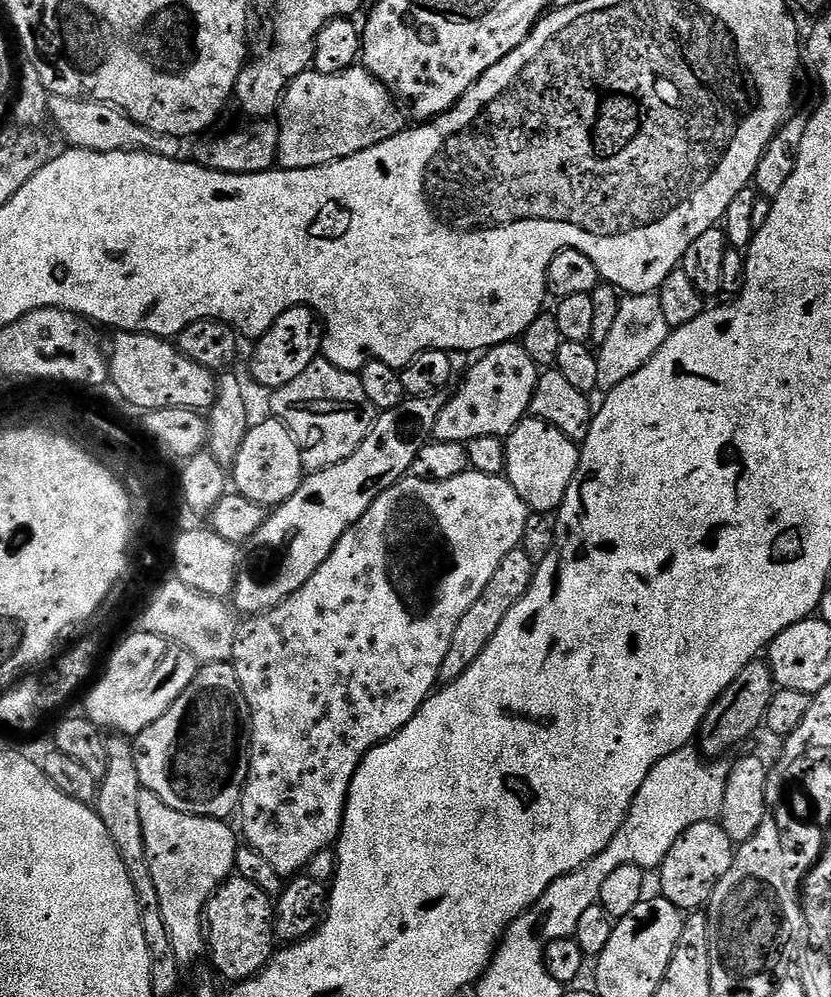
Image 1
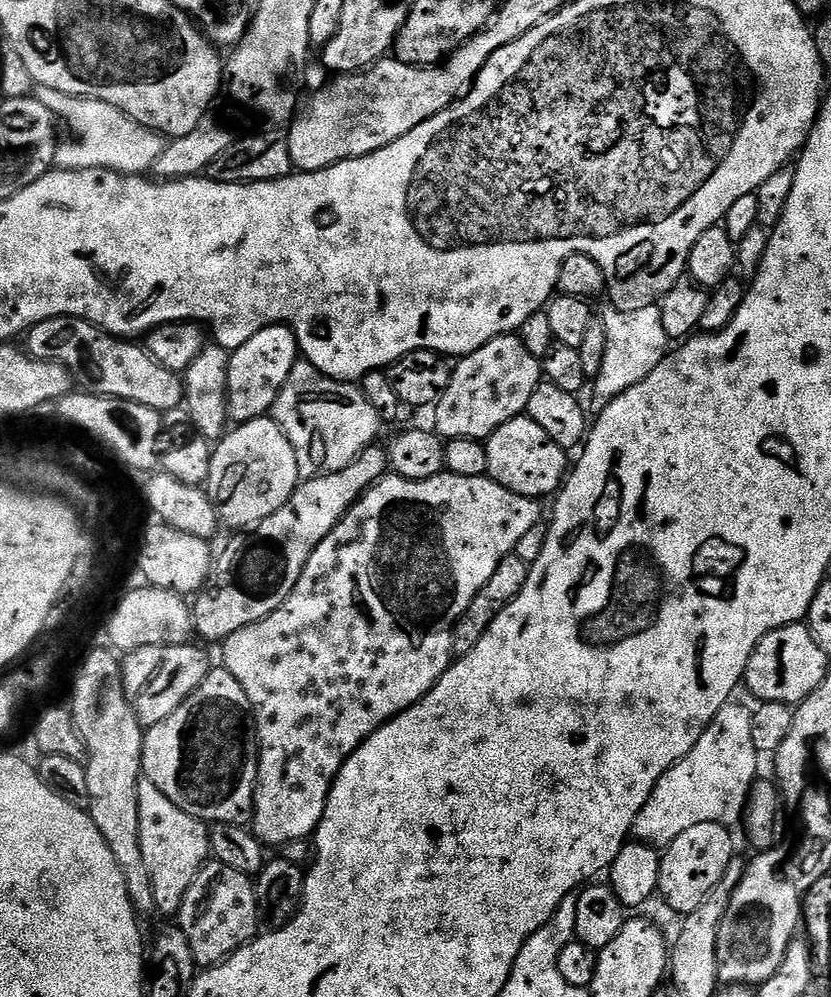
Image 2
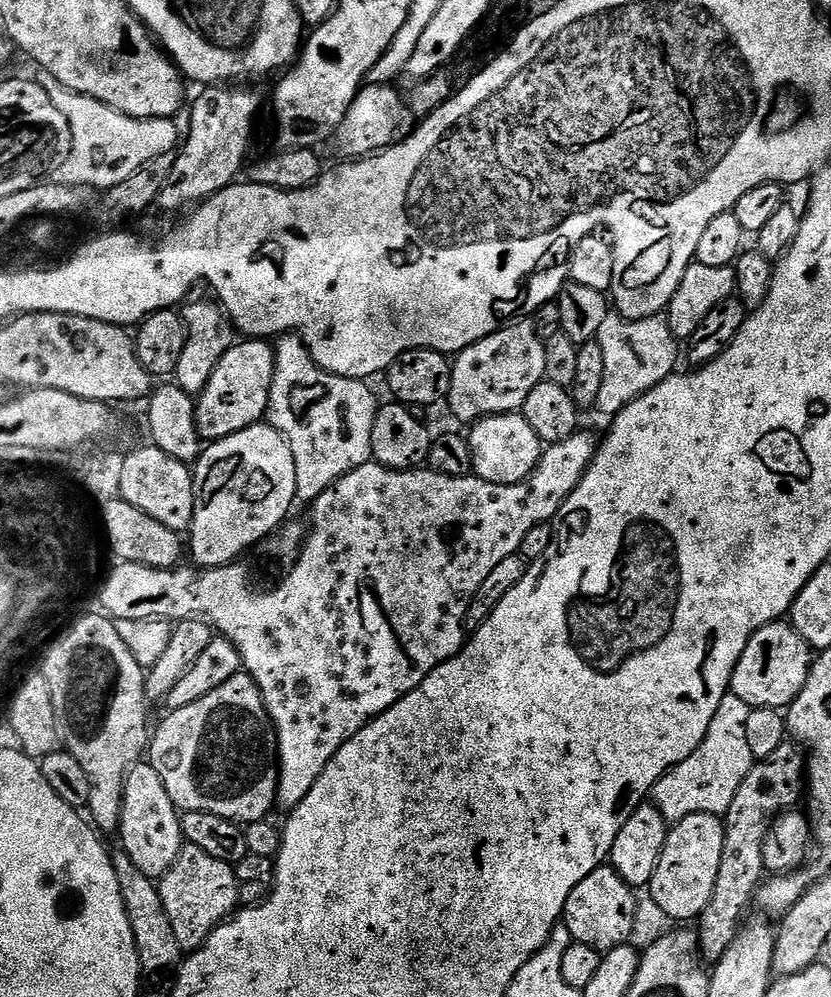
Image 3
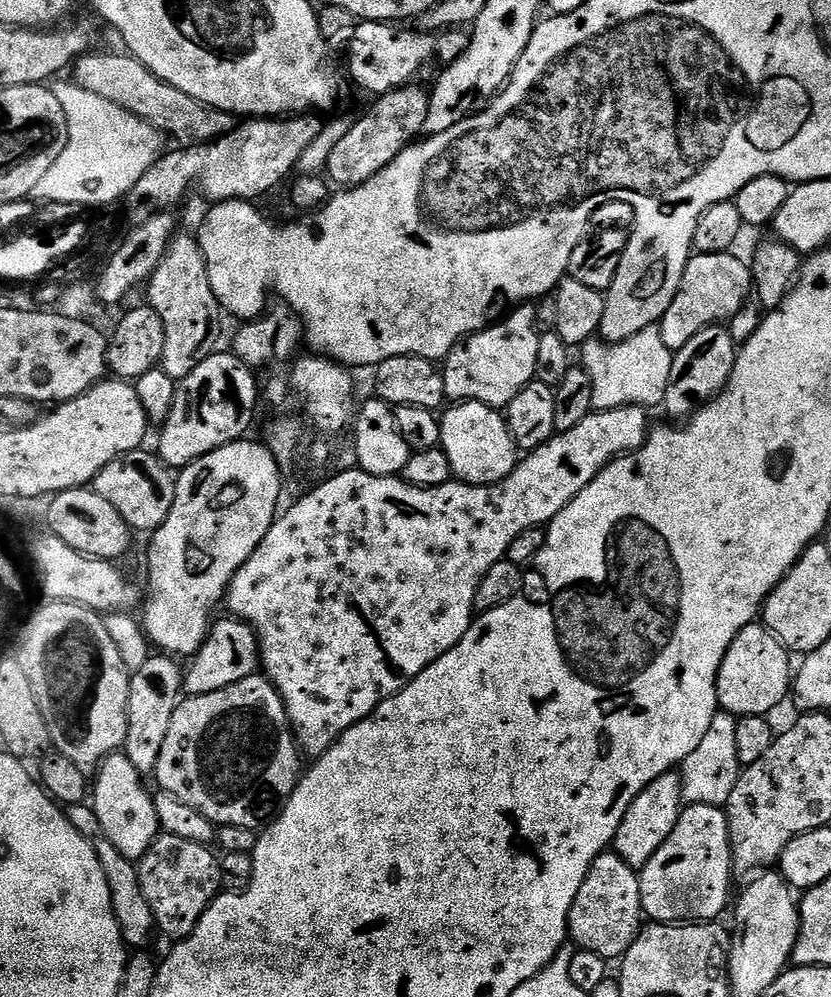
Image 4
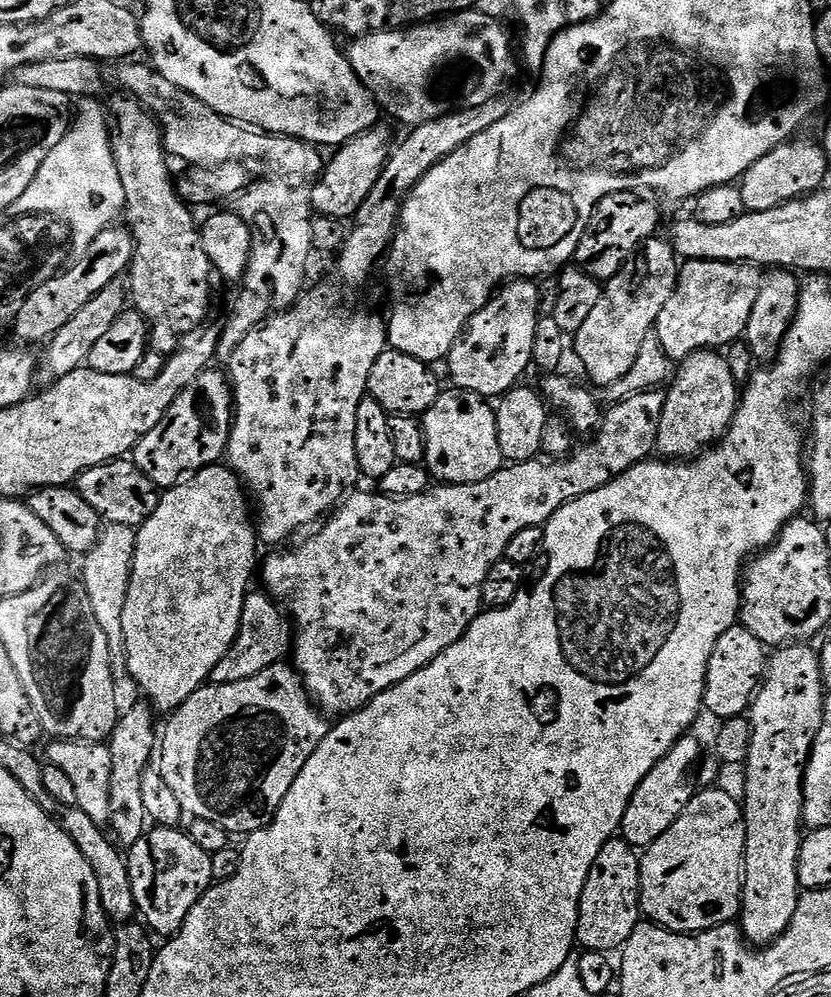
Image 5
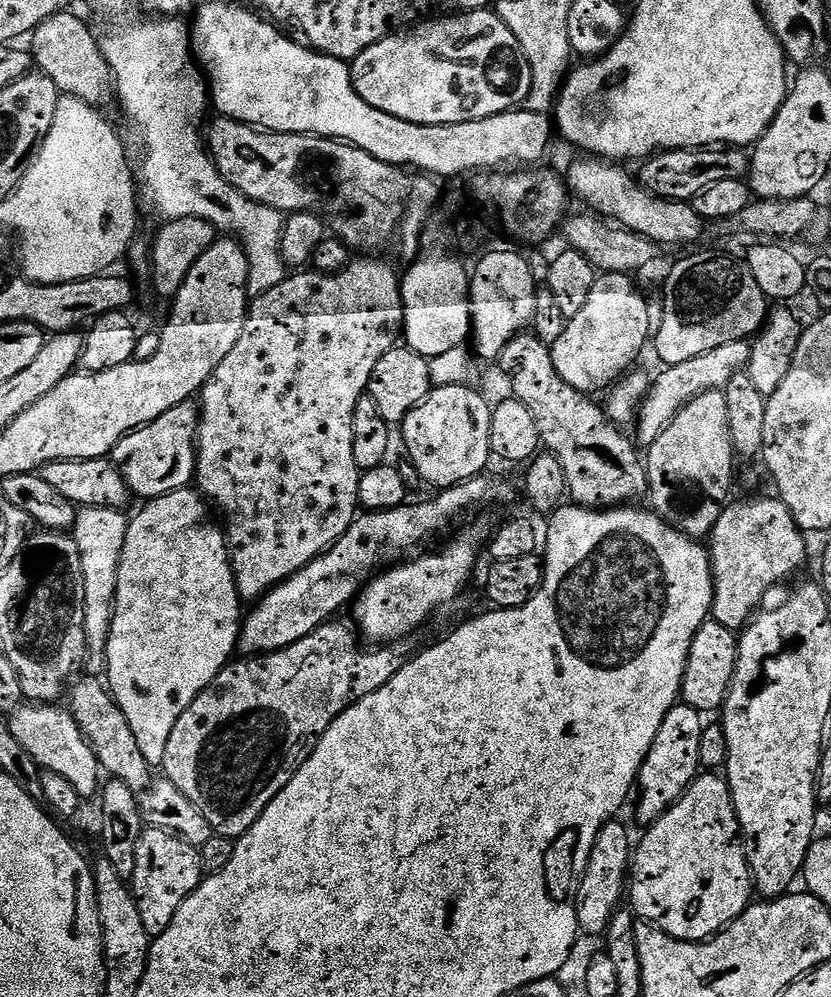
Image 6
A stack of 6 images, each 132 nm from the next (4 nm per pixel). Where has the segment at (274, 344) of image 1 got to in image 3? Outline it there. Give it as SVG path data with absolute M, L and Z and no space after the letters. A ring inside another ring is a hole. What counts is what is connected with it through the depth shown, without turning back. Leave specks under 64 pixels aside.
M244 338L241 344L233 343L224 351L218 366L210 374L210 380L201 390L195 401L196 428L201 441L221 440L230 434L238 434L238 430L246 430L251 424L259 424L265 419L270 402L270 386L272 385L273 349L264 338Z

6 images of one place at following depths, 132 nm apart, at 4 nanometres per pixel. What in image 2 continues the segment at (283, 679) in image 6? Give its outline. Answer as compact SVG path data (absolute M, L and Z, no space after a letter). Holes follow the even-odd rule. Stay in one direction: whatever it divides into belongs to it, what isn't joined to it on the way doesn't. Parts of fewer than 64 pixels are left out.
M216 666L208 677L162 722L151 725L144 733L144 767L143 775L178 810L196 816L212 824L247 825L252 819L252 799L256 793L256 779L260 769L260 741L256 739L256 719L252 717L252 703L246 698L246 690L238 686L238 678L222 666Z

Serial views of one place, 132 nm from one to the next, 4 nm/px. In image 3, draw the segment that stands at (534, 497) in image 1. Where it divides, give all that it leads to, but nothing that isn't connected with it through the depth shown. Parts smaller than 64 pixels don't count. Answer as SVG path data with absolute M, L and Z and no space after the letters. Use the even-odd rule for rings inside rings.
M507 412L504 416L485 416L471 425L472 433L467 433L468 453L472 459L472 472L480 480L495 484L517 484L527 480L531 472L538 466L542 455L542 445L538 434L534 434L530 422L526 422L523 414Z

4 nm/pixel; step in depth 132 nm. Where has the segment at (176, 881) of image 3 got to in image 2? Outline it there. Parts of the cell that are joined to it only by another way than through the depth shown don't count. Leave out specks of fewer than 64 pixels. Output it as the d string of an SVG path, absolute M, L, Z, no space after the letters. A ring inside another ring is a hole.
M215 858L209 859L200 869L186 890L178 913L178 927L182 934L186 934L186 942L190 942L190 950L197 965L204 970L221 964L243 944L256 939L261 931L260 920L262 921L262 913L253 877L242 874Z

